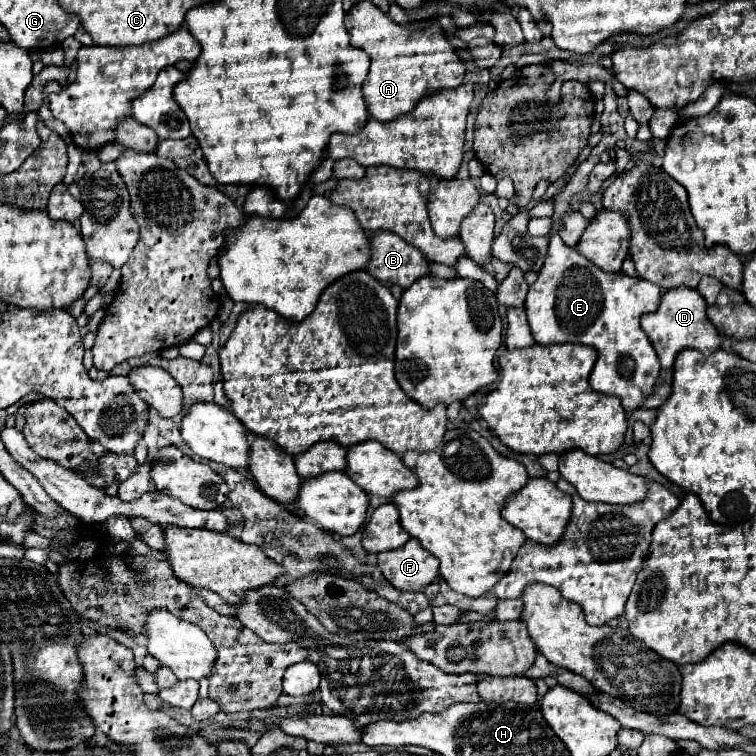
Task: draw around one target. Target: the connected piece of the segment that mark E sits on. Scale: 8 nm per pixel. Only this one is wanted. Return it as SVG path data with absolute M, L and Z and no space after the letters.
M554 233L550 237L548 259L544 261L536 283L530 285L524 307L536 343L552 345L570 341L598 349L598 361L590 373L592 389L620 397L624 409L634 411L654 393L660 375L658 355L652 351L652 345L640 327L640 317L656 311L660 297L660 287L654 283L624 273L610 275L600 271L576 249L568 249L560 235Z

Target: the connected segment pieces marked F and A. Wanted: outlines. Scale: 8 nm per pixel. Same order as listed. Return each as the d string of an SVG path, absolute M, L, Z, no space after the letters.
M414 537L398 549L378 553L378 567L398 591L422 591L438 577L438 559Z
M356 3L346 13L346 29L350 43L370 55L372 65L362 91L370 115L378 121L394 121L410 113L422 97L434 95L440 89L456 89L464 83L466 65L458 59L436 23L424 31L406 29L394 23L386 13L376 11L372 3Z

